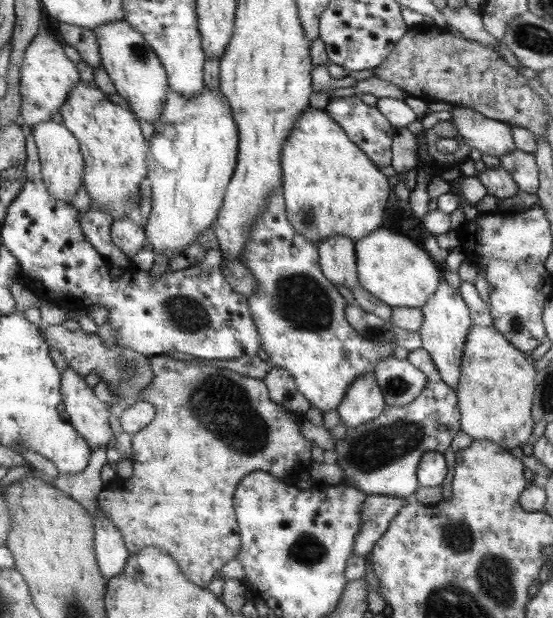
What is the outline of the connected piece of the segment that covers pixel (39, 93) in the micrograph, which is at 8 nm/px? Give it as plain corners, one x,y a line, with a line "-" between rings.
45,29
30,41
24,50
24,60
20,64
18,86
20,90
20,119
30,128
36,124
50,120
52,113
60,112
62,104
69,99
70,91
79,79
75,63
68,61
62,53
62,45

